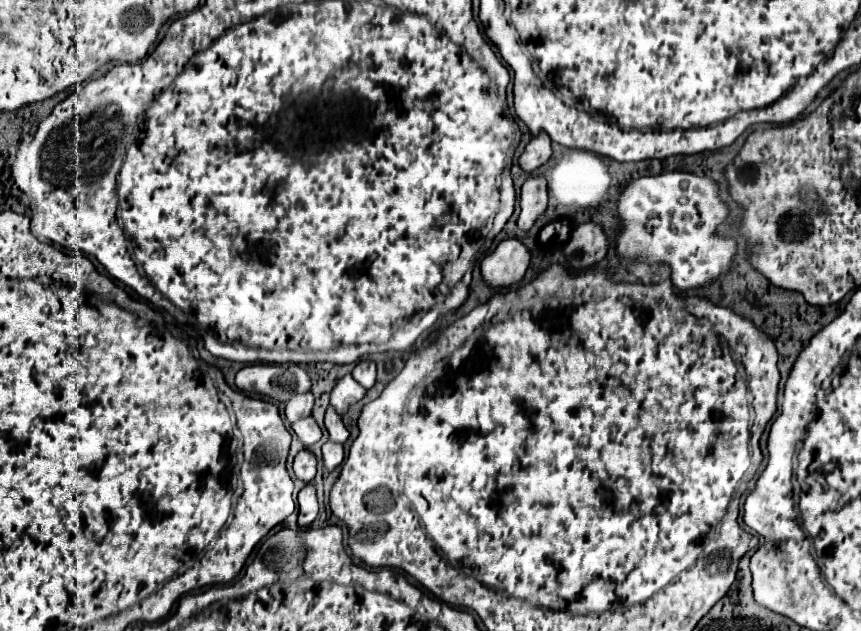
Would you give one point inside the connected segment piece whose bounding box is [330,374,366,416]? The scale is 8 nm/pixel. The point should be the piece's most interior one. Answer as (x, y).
(347, 391)

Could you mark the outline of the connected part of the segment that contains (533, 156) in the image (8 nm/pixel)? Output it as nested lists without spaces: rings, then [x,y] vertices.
[[[540,132],[540,136],[538,138],[534,138],[528,146],[526,146],[526,150],[522,152],[522,156],[520,156],[520,168],[524,170],[524,172],[534,172],[534,170],[538,170],[540,166],[544,166],[548,160],[550,160],[550,156],[552,156],[552,142],[550,142],[550,136],[546,134],[544,136],[544,132]]]

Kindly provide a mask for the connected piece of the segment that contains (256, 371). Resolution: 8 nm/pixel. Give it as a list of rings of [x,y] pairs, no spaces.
[[[254,364],[236,374],[236,386],[276,402],[288,402],[292,396],[310,390],[310,378],[298,364]]]

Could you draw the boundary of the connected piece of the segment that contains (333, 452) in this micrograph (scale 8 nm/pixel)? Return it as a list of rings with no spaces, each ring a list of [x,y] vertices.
[[[326,442],[322,446],[322,456],[324,456],[324,468],[328,472],[332,472],[336,466],[342,464],[344,460],[344,450],[340,444],[334,444],[334,442]]]

